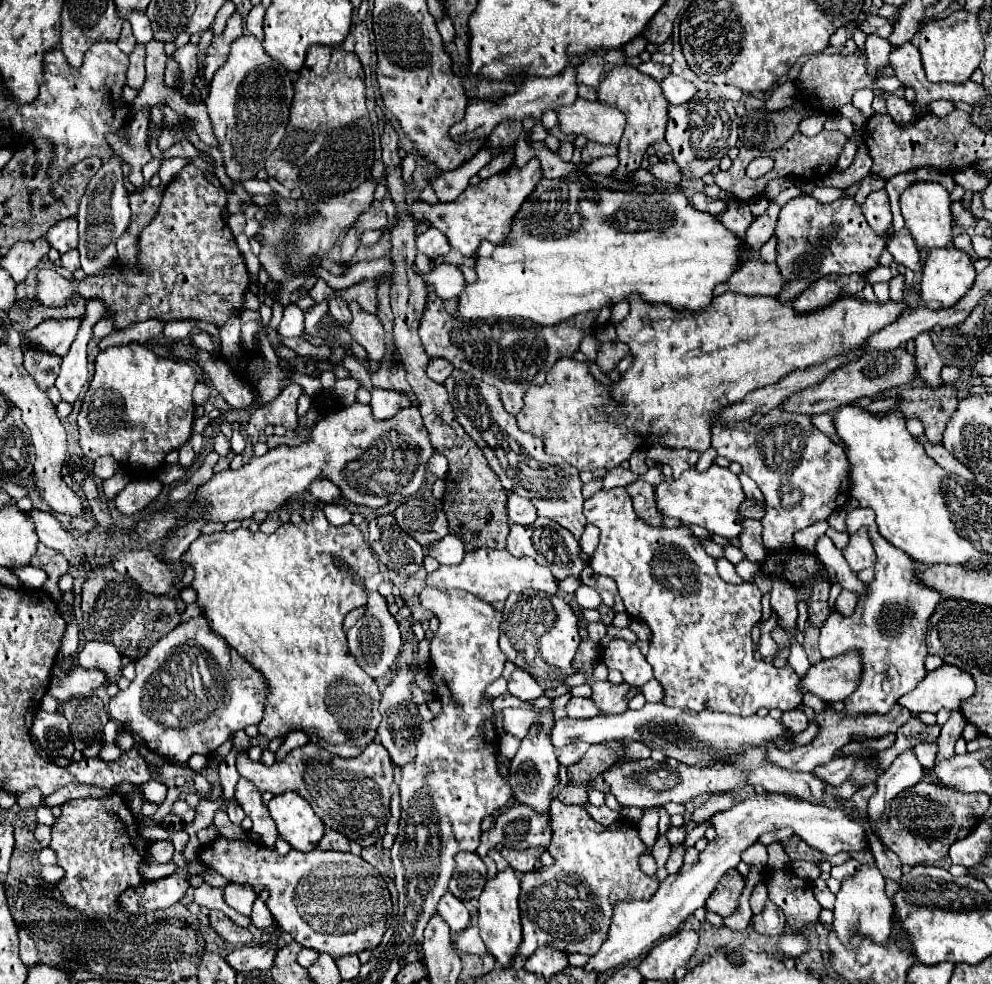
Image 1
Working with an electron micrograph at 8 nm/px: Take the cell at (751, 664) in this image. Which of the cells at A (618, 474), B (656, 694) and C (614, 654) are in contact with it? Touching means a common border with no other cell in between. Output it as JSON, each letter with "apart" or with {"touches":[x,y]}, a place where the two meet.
{"A":{"touches":[614,486]},"B":{"touches":[662,687]},"C":{"touches":[650,665]}}

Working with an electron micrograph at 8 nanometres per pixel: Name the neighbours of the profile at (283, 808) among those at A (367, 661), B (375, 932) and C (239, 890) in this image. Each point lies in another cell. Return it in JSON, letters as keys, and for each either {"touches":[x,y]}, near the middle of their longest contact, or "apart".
{"A":"apart","B":{"touches":[304,851]},"C":"apart"}

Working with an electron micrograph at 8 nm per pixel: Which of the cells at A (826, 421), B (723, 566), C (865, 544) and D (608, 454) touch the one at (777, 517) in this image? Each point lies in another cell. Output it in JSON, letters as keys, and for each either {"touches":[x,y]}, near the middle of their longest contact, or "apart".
{"A":{"touches":[825,434]},"B":"apart","C":"apart","D":{"touches":[710,433]}}

